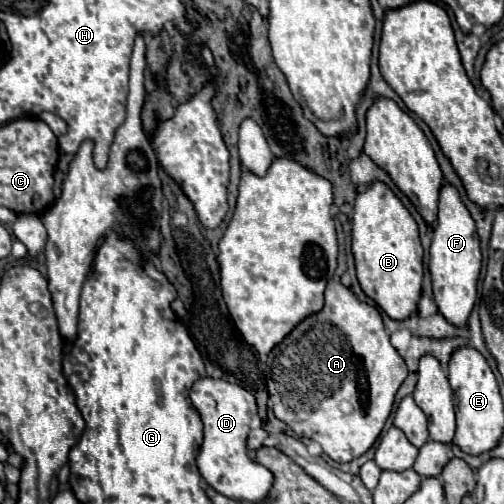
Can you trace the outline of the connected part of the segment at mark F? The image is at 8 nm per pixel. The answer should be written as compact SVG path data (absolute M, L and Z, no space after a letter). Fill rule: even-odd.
M444 183L438 199L438 219L434 223L434 237L430 245L430 275L434 287L434 301L438 311L450 319L454 325L466 325L468 315L476 301L476 283L482 267L480 239L476 233L476 223L470 217L470 211L462 203L458 189L450 183Z

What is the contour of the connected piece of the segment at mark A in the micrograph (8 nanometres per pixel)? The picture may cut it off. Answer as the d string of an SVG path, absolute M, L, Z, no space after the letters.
M328 281L324 307L302 319L286 339L270 351L266 385L272 411L280 421L284 421L298 437L318 441L324 453L336 463L348 463L366 453L378 439L394 405L394 395L406 375L406 363L390 345L380 311L360 301L350 287Z

